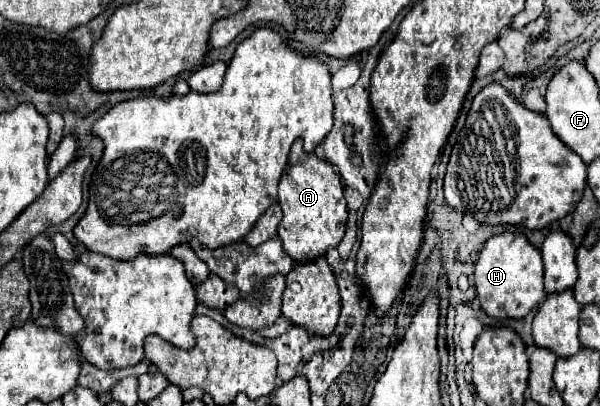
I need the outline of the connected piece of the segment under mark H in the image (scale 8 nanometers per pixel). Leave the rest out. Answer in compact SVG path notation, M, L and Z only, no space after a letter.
M521 233L493 235L475 261L475 291L481 309L495 319L521 319L545 301L543 261L539 251Z

